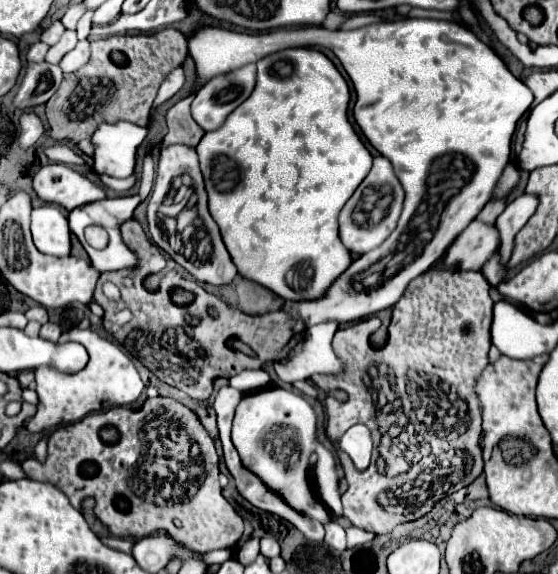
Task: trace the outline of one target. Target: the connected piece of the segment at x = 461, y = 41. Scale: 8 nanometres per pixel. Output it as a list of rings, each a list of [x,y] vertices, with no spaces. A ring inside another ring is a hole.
[[[420,18],[378,22],[356,30],[326,30],[314,26],[260,34],[234,32],[222,26],[200,26],[188,38],[188,52],[196,64],[196,80],[190,94],[196,94],[206,80],[294,46],[326,46],[340,58],[358,96],[354,104],[354,120],[370,144],[392,162],[394,172],[406,192],[398,226],[382,246],[354,260],[352,266],[332,284],[324,298],[310,302],[286,302],[284,306],[294,316],[302,316],[306,322],[314,320],[314,324],[318,324],[324,320],[338,320],[344,324],[394,306],[410,280],[426,272],[432,264],[440,262],[454,238],[458,238],[458,234],[462,234],[462,230],[466,230],[466,226],[478,218],[482,208],[490,202],[502,170],[510,162],[512,134],[518,120],[526,114],[526,110],[532,108],[534,98],[528,86],[518,80],[506,68],[506,64],[464,24]]]

